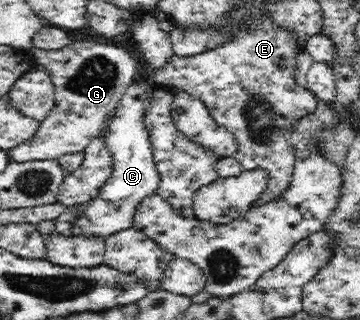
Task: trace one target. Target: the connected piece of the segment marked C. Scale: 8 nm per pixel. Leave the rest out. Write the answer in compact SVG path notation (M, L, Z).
M151 72L145 74L146 80L136 81L138 84L128 88L118 102L114 116L109 120L103 132L103 143L110 151L112 172L104 182L98 197L85 204L66 207L60 216L55 217L54 228L49 235L64 239L74 238L108 238L114 233L133 226L133 217L140 204L155 194L160 182L158 171L151 158L150 142L147 131L143 128L142 112L147 86L155 85Z

